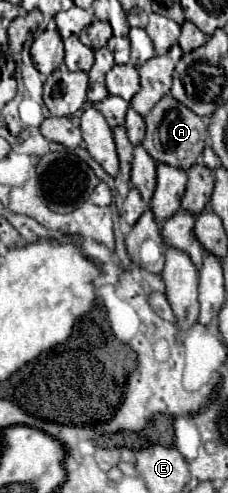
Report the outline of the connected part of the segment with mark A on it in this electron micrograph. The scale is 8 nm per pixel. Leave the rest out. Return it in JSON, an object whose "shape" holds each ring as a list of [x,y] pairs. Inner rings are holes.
{"shape":[[[166,95],[154,105],[154,109],[144,119],[148,129],[146,129],[142,147],[152,155],[154,161],[166,163],[170,167],[178,167],[184,171],[188,171],[194,163],[198,163],[202,149],[206,145],[206,125],[196,113],[192,113],[186,105],[178,103],[172,95]]]}

